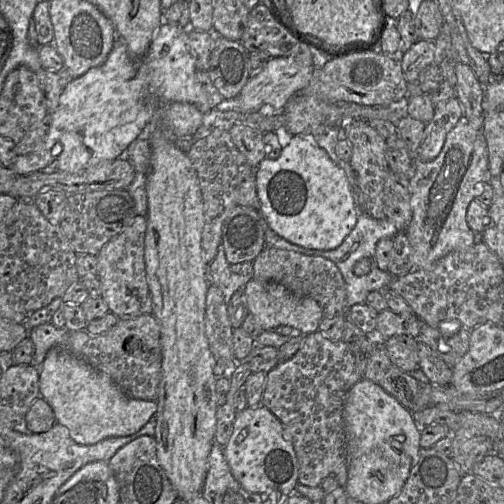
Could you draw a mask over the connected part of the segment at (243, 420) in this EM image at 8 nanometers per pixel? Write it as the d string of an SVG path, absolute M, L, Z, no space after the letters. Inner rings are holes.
M246 407L236 414L223 454L231 473L249 493L290 495L298 483L298 461L289 434L279 419L266 407Z

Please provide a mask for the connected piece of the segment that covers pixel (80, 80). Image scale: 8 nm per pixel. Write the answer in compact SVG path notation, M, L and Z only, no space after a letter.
M163 22L157 29L148 51L141 59L134 59L125 42L117 37L105 62L74 78L64 87L57 108L49 113L46 150L51 151L56 143L60 143L62 151L43 171L79 173L123 157L130 144L139 138L157 106L164 103L185 102L195 105L203 114L210 112L213 108L210 108L210 101L196 81L196 71L195 61L188 49L187 29Z

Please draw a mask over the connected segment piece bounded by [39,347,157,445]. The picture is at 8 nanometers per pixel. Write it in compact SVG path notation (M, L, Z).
M53 347L39 367L39 393L54 411L56 423L69 430L80 445L94 445L109 437L137 433L157 412L157 402L128 396L105 373L65 347Z

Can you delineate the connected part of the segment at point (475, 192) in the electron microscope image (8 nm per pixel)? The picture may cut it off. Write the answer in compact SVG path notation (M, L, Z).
M465 117L448 133L435 159L422 161L414 157L414 175L410 179L412 219L405 232L413 250L414 269L429 269L448 253L474 245L474 232L467 224L466 215L469 204L483 191L488 170L483 127L473 128Z

